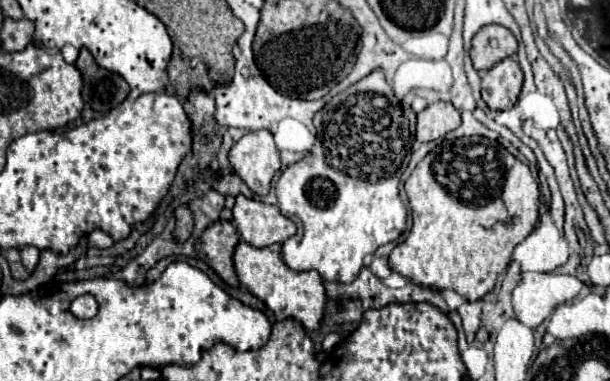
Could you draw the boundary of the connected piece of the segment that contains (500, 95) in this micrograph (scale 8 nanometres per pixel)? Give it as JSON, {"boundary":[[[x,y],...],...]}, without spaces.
{"boundary":[[[514,59],[496,63],[482,77],[482,99],[492,111],[504,111],[514,107],[522,89],[522,69]]]}

